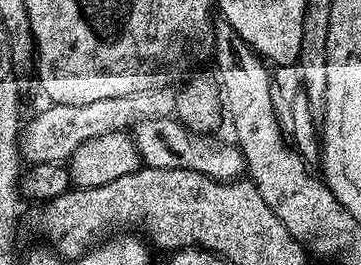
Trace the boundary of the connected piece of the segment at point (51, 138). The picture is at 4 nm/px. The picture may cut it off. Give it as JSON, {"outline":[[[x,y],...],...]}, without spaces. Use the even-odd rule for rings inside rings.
{"outline":[[[165,87],[128,97],[105,98],[87,105],[49,104],[25,124],[19,140],[19,156],[30,165],[67,162],[76,148],[90,139],[112,131],[129,130],[140,120],[171,118],[176,112],[176,99],[177,92]]]}

